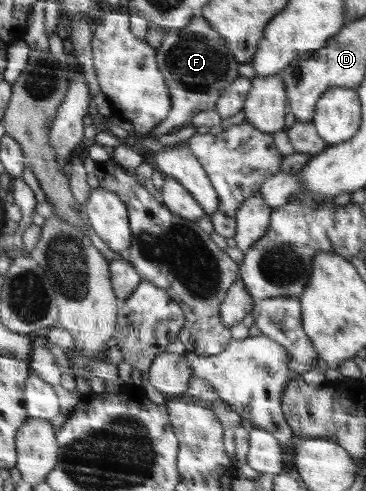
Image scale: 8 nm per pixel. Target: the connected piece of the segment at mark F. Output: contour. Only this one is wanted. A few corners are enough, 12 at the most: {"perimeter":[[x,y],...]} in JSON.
{"perimeter":[[202,17],[166,29],[156,60],[173,107],[150,134],[212,110],[240,76]]}

